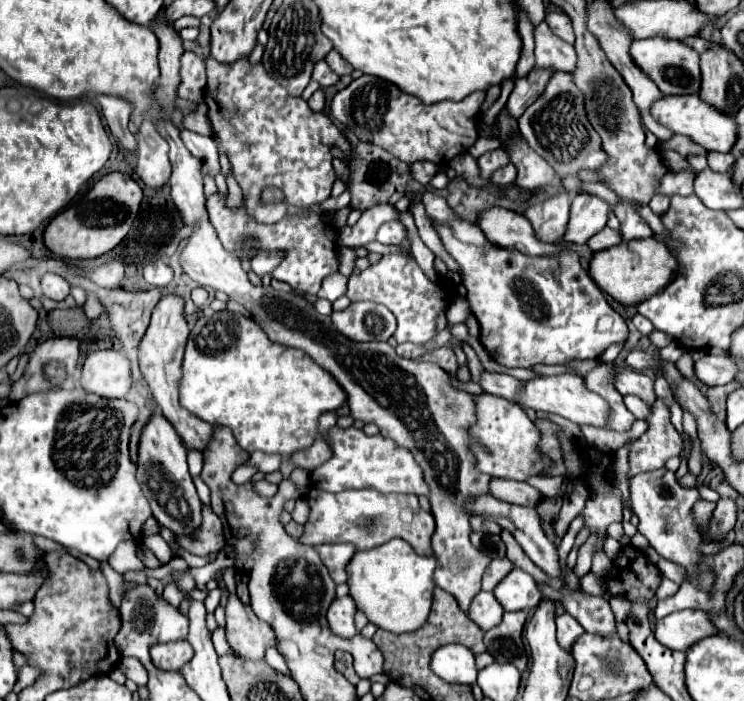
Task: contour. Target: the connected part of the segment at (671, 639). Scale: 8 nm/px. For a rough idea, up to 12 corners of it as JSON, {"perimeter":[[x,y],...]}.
{"perimeter":[[675,611],[655,625],[655,639],[687,651],[717,635],[707,611]]}

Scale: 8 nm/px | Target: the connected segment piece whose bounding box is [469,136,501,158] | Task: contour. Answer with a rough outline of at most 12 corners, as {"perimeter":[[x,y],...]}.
{"perimeter":[[479,137],[469,153],[479,158],[501,148],[501,141]]}

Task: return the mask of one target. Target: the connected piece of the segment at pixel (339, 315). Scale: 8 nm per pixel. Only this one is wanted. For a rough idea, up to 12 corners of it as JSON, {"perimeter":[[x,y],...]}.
{"perimeter":[[377,303],[333,311],[353,341],[387,341],[395,315]]}

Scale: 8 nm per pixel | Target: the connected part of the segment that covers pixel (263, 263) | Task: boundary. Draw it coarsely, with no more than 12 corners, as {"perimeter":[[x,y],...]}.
{"perimeter":[[283,251],[263,252],[251,261],[260,277],[283,260]]}

